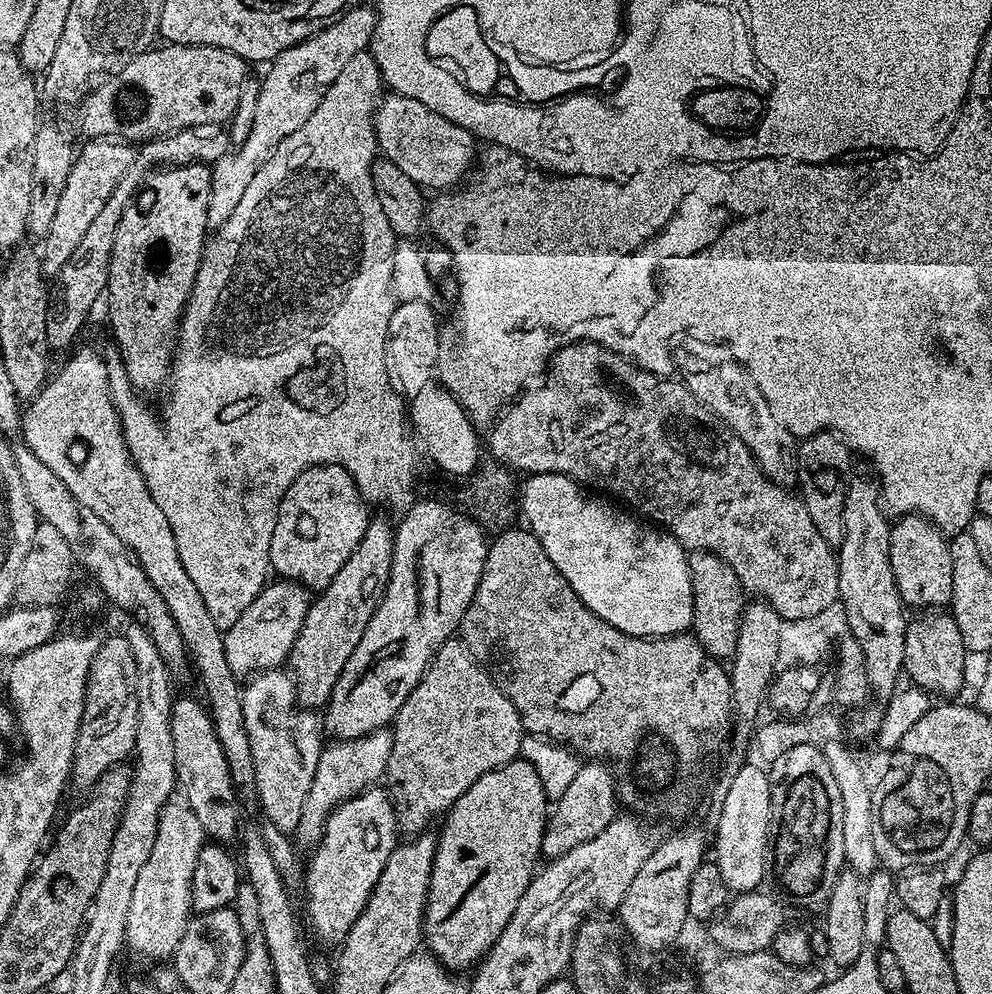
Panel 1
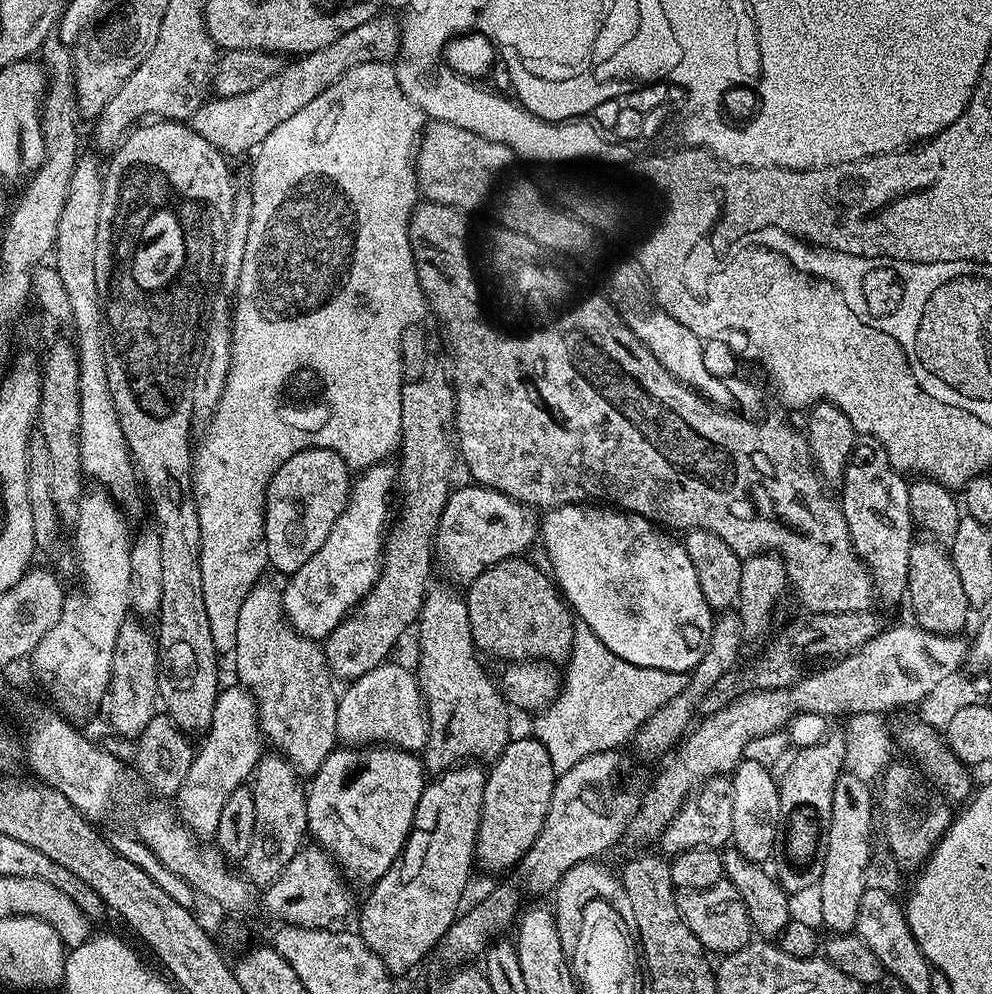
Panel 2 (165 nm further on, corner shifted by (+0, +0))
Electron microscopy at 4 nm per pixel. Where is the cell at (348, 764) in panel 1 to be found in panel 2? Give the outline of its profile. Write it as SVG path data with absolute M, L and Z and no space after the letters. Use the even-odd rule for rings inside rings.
M385 662L374 670L351 681L345 692L339 693L336 702L336 738L344 746L388 746L402 748L405 752L419 753L428 741L428 709L420 693L420 681L411 667Z

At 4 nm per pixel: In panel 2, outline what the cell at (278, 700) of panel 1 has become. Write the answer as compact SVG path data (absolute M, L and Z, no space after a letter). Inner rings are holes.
M261 582L254 585L250 590L250 594L246 594L246 598L242 602L242 610L238 610L238 642L236 643L236 650L234 653L236 659L236 676L241 685L247 688L252 693L252 697L256 700L256 712L260 715L260 730L265 741L268 740L273 744L271 746L277 753L284 756L296 768L296 771L301 777L311 778L315 776L316 772L322 766L322 762L326 762L326 758L332 749L337 747L338 741L336 738L336 702L338 699L337 689L332 689L334 685L334 677L332 672L328 669L328 663L324 657L323 647L315 640L307 640L303 634L293 630L292 625L289 624L288 619L284 617L284 597L279 587L275 588L272 584Z

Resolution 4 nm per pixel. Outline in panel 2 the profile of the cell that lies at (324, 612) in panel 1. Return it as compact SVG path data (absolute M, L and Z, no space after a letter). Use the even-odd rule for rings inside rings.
M432 372L421 380L409 379L402 390L402 430L400 431L400 446L398 449L398 492L404 495L400 504L400 521L393 523L387 529L384 541L384 554L380 565L380 576L375 588L371 588L358 607L345 616L323 641L324 657L328 669L337 681L351 682L362 678L370 670L385 663L392 652L392 647L404 636L408 627L415 625L420 619L420 611L424 598L428 594L430 581L428 575L434 568L434 537L436 527L442 518L442 510L448 501L452 467L458 464L458 444L450 429L456 422L456 392L453 390L447 375L439 376Z

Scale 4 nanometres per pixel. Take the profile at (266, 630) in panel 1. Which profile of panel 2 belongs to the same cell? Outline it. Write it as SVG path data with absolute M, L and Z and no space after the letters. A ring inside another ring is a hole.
M381 462L372 468L359 473L360 481L350 488L348 505L342 510L338 522L334 522L334 530L330 530L330 538L322 542L322 546L298 571L287 577L288 585L283 585L284 617L296 632L300 632L307 640L323 642L341 622L363 600L371 588L375 588L380 576L380 565L384 554L386 529L389 527L388 499L398 488L398 468L395 463Z

